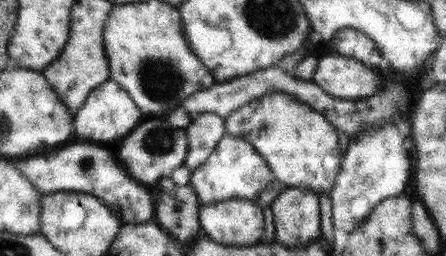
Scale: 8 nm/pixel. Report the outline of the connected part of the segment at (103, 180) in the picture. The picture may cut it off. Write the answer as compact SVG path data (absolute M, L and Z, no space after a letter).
M88 141L86 144L58 148L54 152L43 152L34 158L22 160L20 164L16 164L16 168L42 195L59 191L90 194L96 196L108 210L118 214L124 225L153 220L155 206L152 203L150 188L140 185L128 175L117 159L115 150L100 148L96 144L98 143Z

